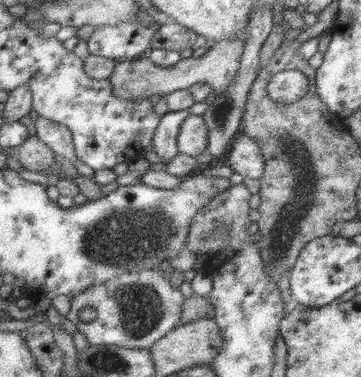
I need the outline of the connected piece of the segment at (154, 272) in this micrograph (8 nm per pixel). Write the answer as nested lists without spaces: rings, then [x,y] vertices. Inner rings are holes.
[[[148,269],[138,273],[124,273],[90,287],[72,299],[67,318],[84,333],[91,345],[115,346],[125,349],[150,349],[172,331],[182,318],[186,299],[180,289],[172,287],[164,279],[160,269]],[[87,307],[96,309],[92,322],[84,321],[82,313]]]

